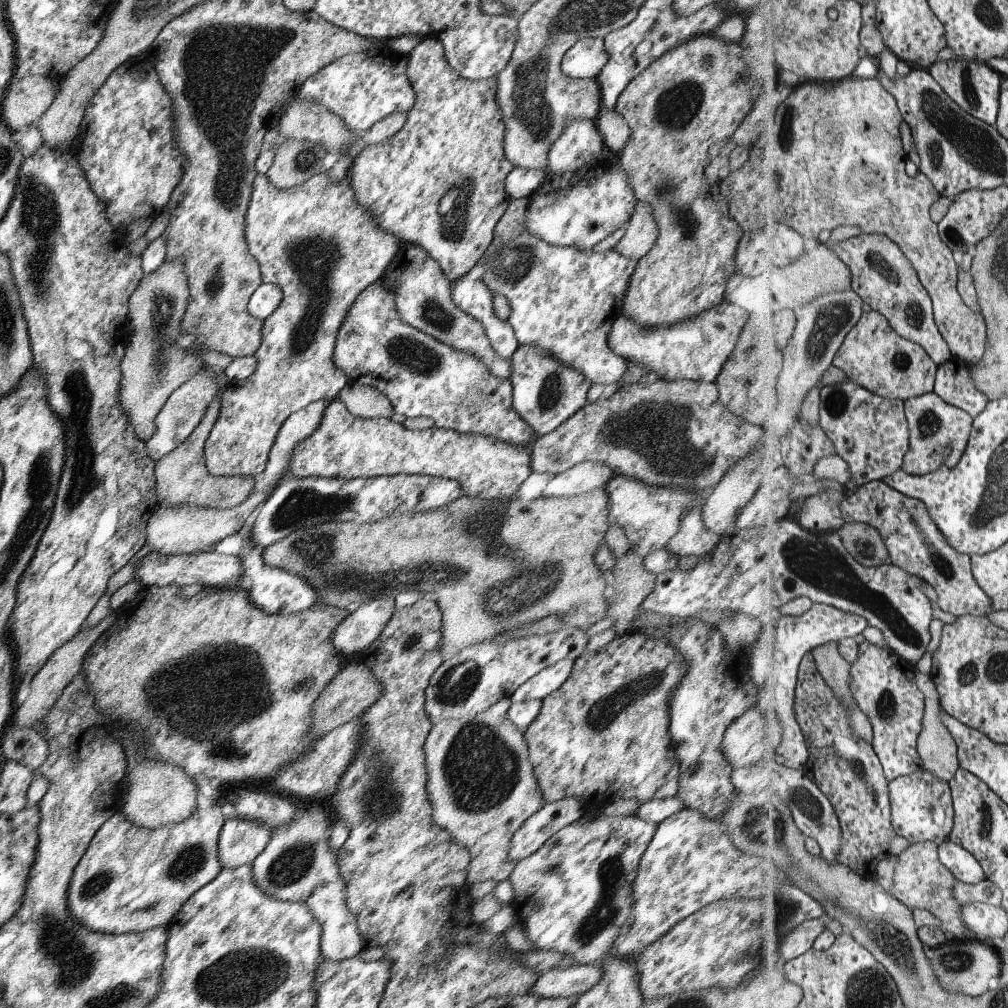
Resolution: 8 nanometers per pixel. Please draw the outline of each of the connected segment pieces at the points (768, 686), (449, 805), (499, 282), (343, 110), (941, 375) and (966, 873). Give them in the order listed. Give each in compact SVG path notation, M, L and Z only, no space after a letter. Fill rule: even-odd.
M814 603L802 617L783 615L781 618L762 617L760 619L762 633L746 659L747 672L756 688L755 707L770 719L775 715L780 715L784 726L784 741L781 743L779 756L776 758L774 753L768 753L766 759L768 761L777 759L783 766L803 769L809 762L810 752L796 716L796 688L799 684L801 663L809 651L831 641L838 643L844 638L857 636L865 632L865 628L870 624L860 614L846 613L836 606L823 603Z
M501 698L501 700L494 702L489 708L478 712L477 714L461 717L460 719L435 720L435 723L429 729L422 746L427 775L426 797L430 800L432 821L440 829L446 830L455 842L463 844L468 850L470 856L468 873L466 874L468 885L475 882L480 883L484 880L501 882L508 878L511 869L511 865L508 862L508 852L513 833L522 825L522 822L525 819L528 819L536 810L539 810L544 805L540 790L538 789L538 784L536 783L535 775L532 771L532 766L528 759L528 750L523 733L509 720L509 718L507 718L507 711L510 704L510 698Z
M526 230L519 233L515 239L507 242L499 251L496 251L491 257L481 260L475 271L477 272L482 283L487 285L487 289L493 295L501 295L508 302L510 306L510 313L507 322L514 330L514 337L517 339L519 345L535 345L542 351L549 353L556 361L562 365L575 369L582 374L582 377L590 380L590 384L596 385L599 383L616 384L626 372L626 362L623 357L612 352L609 348L607 337L614 319L622 313L622 302L625 289L627 288L631 273L634 271L634 266L637 260L621 256L613 247L604 251L593 253L588 251L580 251L575 247L555 246L547 244L544 240L538 239L535 235L528 233Z
M383 46L343 55L309 75L294 96L319 101L342 120L350 133L361 135L375 121L393 113L407 114L412 107L414 92L406 75L406 62L406 55L385 51Z
M953 356L939 366L936 374L934 392L945 402L965 409L973 418L979 416L991 402L982 391L975 388L971 368L967 361Z
M947 840L939 847L939 860L955 873L958 881L975 884L987 878L983 865L964 846Z

